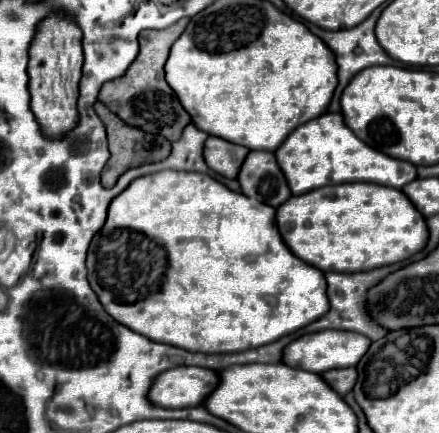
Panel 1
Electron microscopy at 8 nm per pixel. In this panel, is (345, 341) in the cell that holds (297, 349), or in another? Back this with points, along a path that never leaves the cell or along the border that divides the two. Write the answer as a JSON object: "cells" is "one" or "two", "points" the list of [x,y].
{"cells":"one","points":[[303,343]]}

